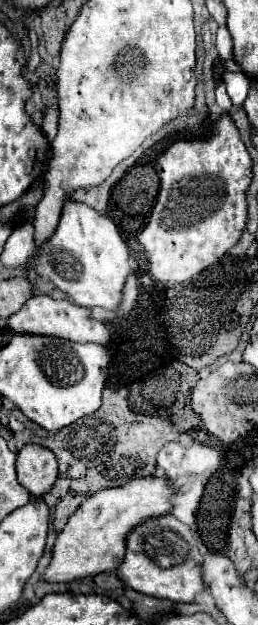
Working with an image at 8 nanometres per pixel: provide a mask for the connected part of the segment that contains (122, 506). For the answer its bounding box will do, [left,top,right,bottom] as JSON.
[42,477,174,583]

